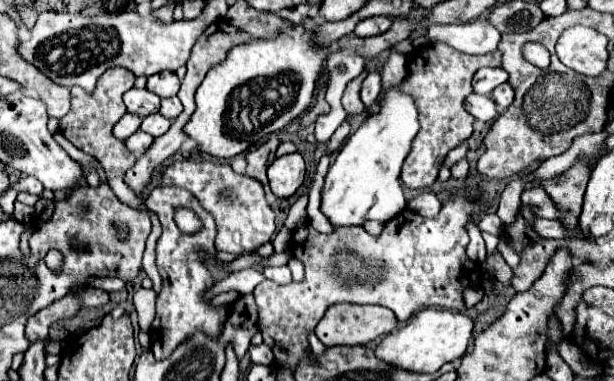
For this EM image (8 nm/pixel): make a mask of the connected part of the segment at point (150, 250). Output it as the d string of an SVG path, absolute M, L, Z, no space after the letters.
M148 211L150 213L150 217L152 217L152 233L150 233L150 237L148 237L148 241L146 241L146 251L144 251L144 259L142 259L142 269L144 269L144 273L152 279L152 283L154 283L154 291L156 293L160 293L160 287L162 287L162 279L160 279L160 275L158 275L158 271L156 271L156 253L154 253L154 245L156 245L156 239L160 237L160 221L158 221L158 217L156 217L156 213L152 213L152 211Z

